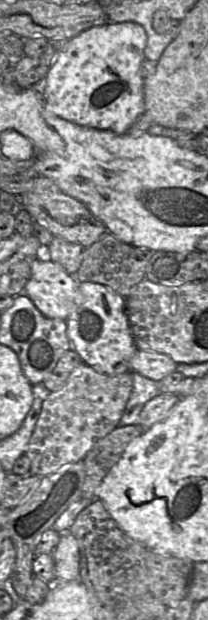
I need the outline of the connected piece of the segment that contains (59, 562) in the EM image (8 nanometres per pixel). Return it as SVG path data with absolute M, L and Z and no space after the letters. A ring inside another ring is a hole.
M60 531L60 540L52 552L56 582L69 582L79 577L79 547L76 539L67 531Z

